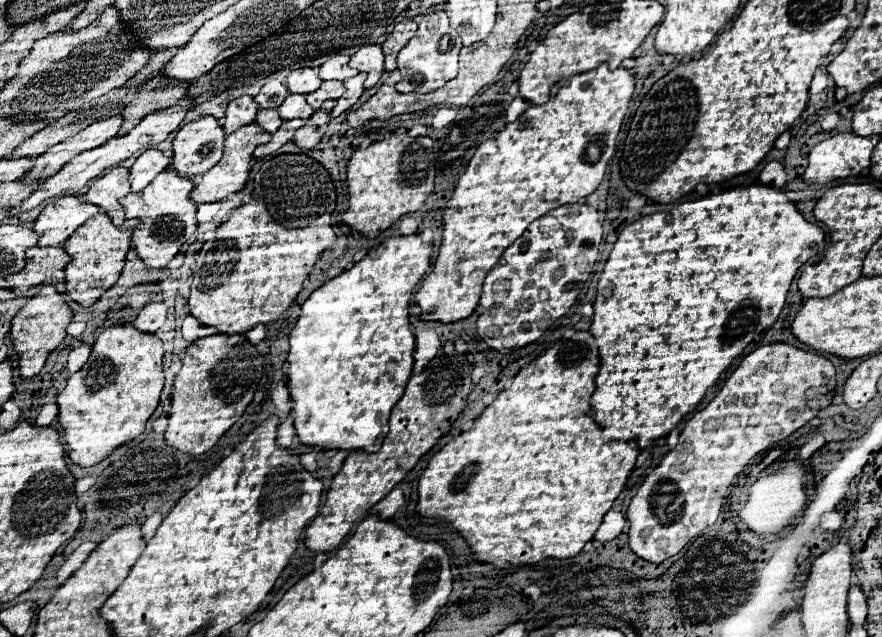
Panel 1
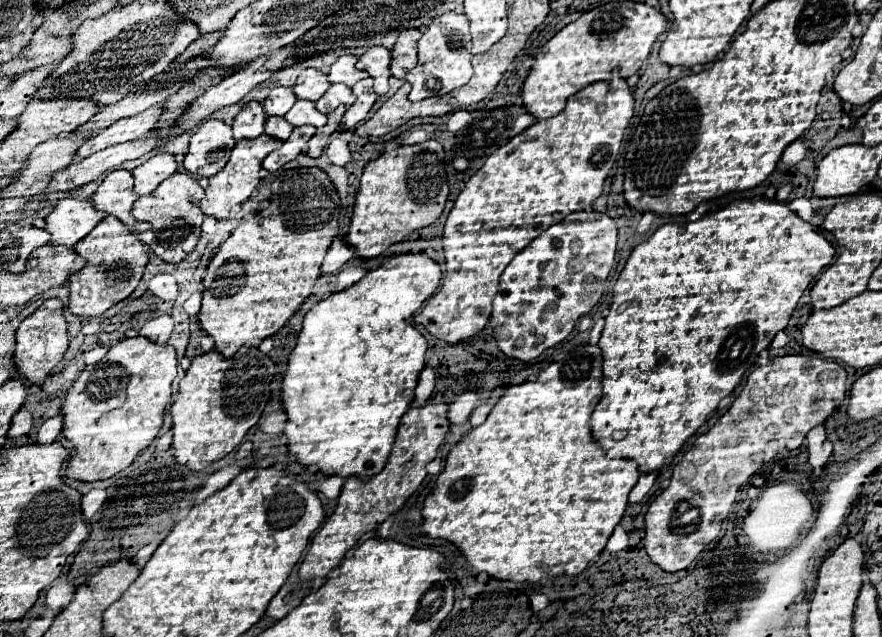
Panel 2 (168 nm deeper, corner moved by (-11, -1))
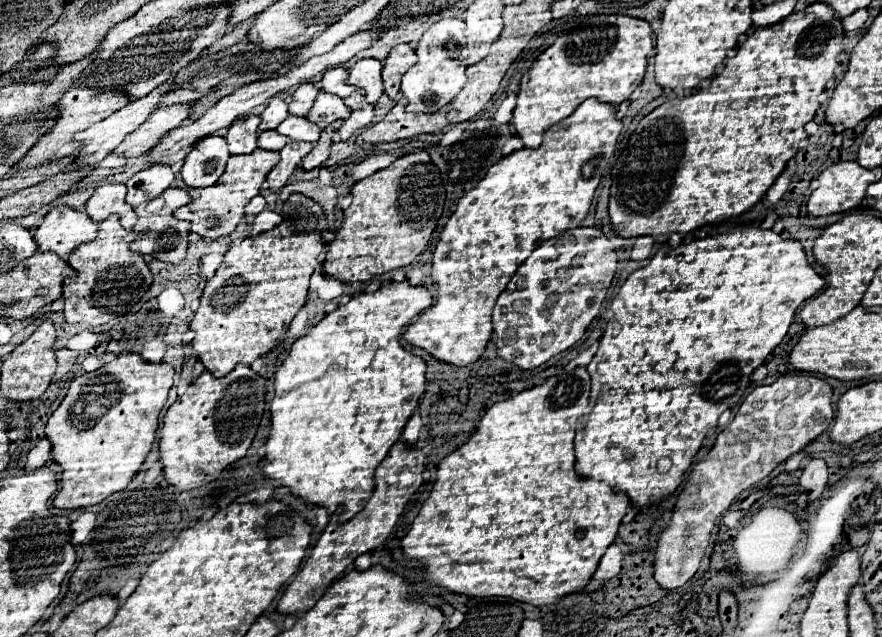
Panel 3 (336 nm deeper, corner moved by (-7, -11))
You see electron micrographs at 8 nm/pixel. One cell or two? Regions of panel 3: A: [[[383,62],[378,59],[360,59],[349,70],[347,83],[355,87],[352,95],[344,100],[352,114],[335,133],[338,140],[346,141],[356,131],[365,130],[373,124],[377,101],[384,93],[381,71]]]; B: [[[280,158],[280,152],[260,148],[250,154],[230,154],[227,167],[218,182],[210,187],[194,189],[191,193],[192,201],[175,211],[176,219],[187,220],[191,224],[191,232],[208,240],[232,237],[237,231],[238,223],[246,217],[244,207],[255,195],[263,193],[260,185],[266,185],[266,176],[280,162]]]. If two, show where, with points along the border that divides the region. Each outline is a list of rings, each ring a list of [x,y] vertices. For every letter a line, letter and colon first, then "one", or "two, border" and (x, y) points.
A: two, border (355, 88), (359, 87), (364, 92), (365, 99), (373, 105)
B: one

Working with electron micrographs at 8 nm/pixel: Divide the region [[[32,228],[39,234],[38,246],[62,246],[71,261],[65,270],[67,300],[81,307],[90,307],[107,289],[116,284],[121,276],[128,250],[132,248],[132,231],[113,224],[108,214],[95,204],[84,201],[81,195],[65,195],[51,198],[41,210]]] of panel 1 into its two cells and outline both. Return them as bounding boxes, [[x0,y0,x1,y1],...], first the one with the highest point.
[[32,195,102,247],[62,213,132,307]]

